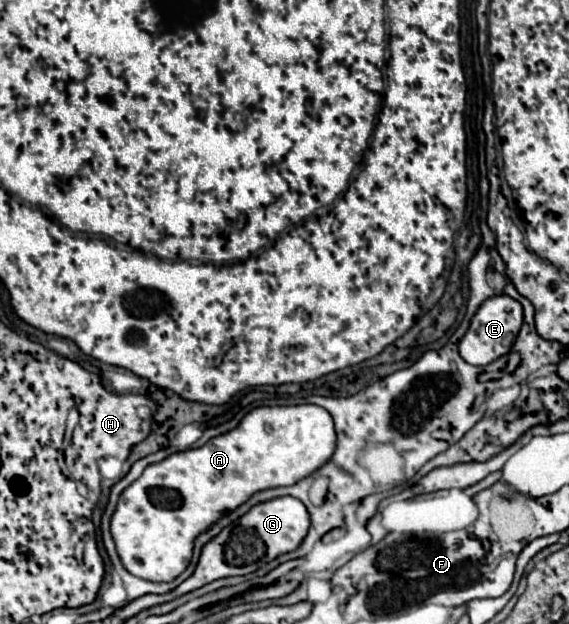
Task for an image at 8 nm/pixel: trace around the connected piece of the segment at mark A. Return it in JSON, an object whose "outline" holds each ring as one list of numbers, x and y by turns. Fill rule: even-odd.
{"outline":[[314,404,264,406,246,414,232,432,216,436,200,448,176,452,158,464,150,464,142,476,120,494,118,508,112,516,110,530,124,568,150,582,172,582,188,568,194,552,194,540,202,532,214,526,222,516,242,506,252,494,268,488,294,486,302,478,312,476,330,460,334,448,334,420,324,408]]}

